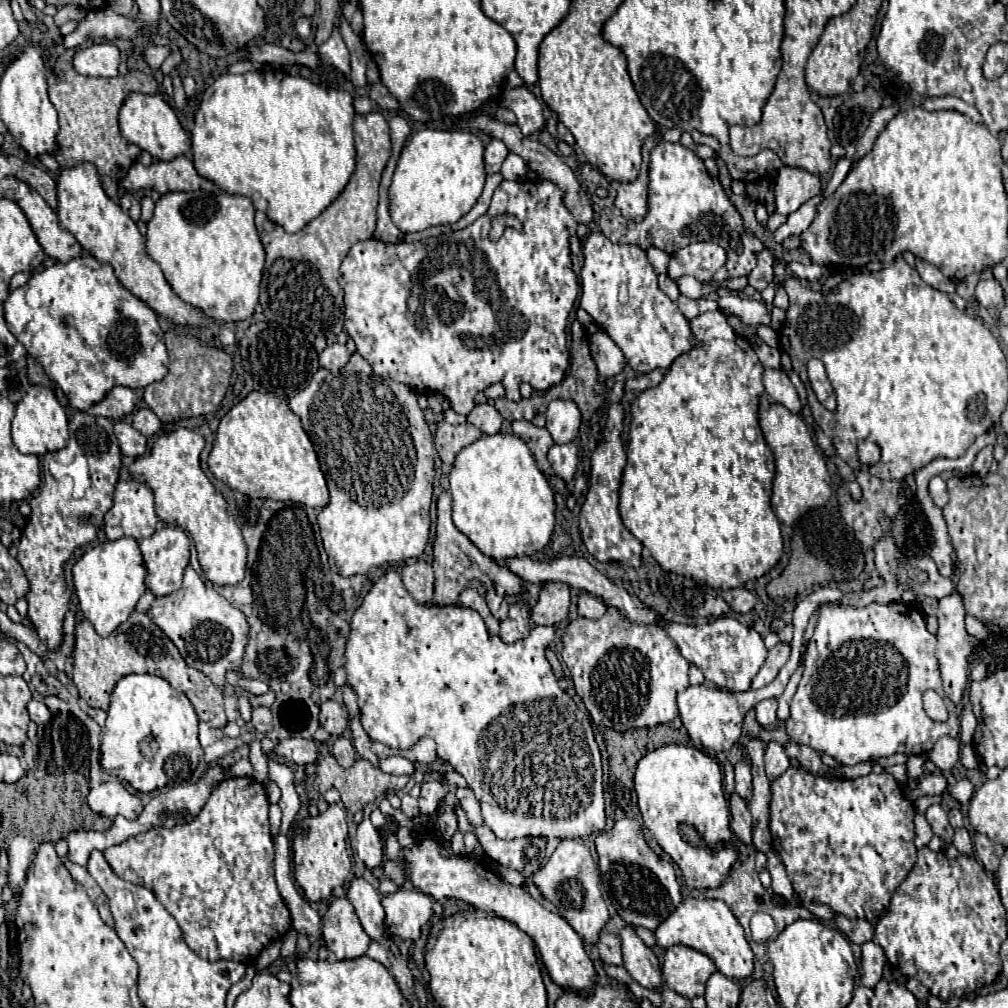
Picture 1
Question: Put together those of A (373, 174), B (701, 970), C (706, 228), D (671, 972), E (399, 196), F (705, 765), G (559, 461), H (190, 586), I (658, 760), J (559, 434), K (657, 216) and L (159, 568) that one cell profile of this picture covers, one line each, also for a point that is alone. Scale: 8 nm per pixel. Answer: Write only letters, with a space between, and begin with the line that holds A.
A
B D
C K
E
F I
G
H
J
L

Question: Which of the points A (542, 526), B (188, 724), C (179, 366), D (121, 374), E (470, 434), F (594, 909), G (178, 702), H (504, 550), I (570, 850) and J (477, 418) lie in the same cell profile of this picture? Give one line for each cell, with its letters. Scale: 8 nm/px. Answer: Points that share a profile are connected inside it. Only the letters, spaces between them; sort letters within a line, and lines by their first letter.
A H
B G
C
D
E
F I
J

